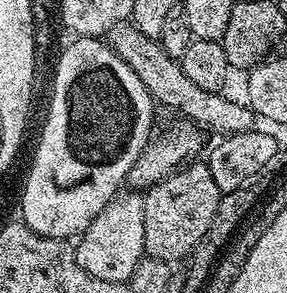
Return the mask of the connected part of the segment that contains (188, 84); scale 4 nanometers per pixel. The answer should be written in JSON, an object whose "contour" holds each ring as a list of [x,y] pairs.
{"contour":[[[123,21],[114,24],[108,31],[106,42],[112,51],[138,73],[138,81],[146,85],[146,89],[151,93],[153,100],[164,107],[173,107],[176,111],[181,111],[193,124],[202,123],[209,125],[214,131],[220,131],[221,136],[237,135],[239,131],[249,130],[253,126],[254,114],[251,107],[243,102],[235,103],[232,99],[227,99],[220,91],[207,91],[201,89],[199,85],[194,85],[186,73],[182,73],[179,62],[170,58],[166,49],[155,39],[146,37],[146,33],[139,31],[130,21]]]}

